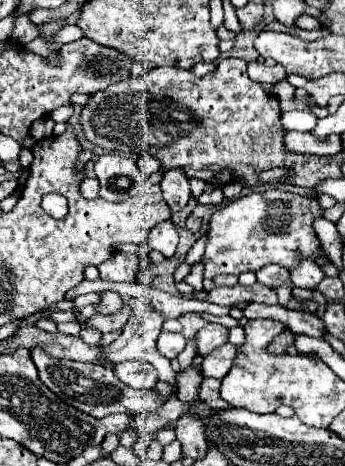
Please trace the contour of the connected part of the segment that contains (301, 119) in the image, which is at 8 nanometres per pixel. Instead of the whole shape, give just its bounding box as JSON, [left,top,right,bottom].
[282,112,318,132]

